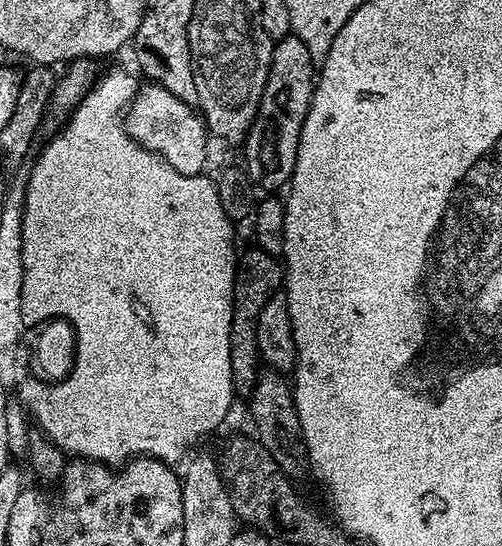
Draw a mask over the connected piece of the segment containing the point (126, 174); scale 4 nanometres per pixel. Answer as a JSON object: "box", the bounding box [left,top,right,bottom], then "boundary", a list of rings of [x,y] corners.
{"box":[18,68,236,466],"boundary":[[[116,68],[99,77],[85,94],[84,99],[67,117],[68,125],[61,130],[40,152],[36,165],[31,165],[29,184],[26,186],[25,212],[22,214],[22,318],[42,320],[52,313],[64,313],[76,320],[76,328],[82,329],[82,367],[68,384],[45,390],[44,384],[32,384],[27,379],[18,388],[28,412],[33,416],[35,427],[49,436],[69,457],[95,460],[97,464],[123,466],[138,456],[153,456],[165,464],[175,465],[189,455],[188,447],[199,436],[212,432],[228,416],[232,408],[232,375],[230,374],[230,334],[232,333],[232,304],[236,281],[236,236],[232,233],[234,222],[222,210],[222,202],[216,193],[216,180],[208,174],[187,176],[178,174],[174,166],[150,150],[141,148],[124,129],[124,117],[129,104],[136,97],[138,83],[128,72]]]}

